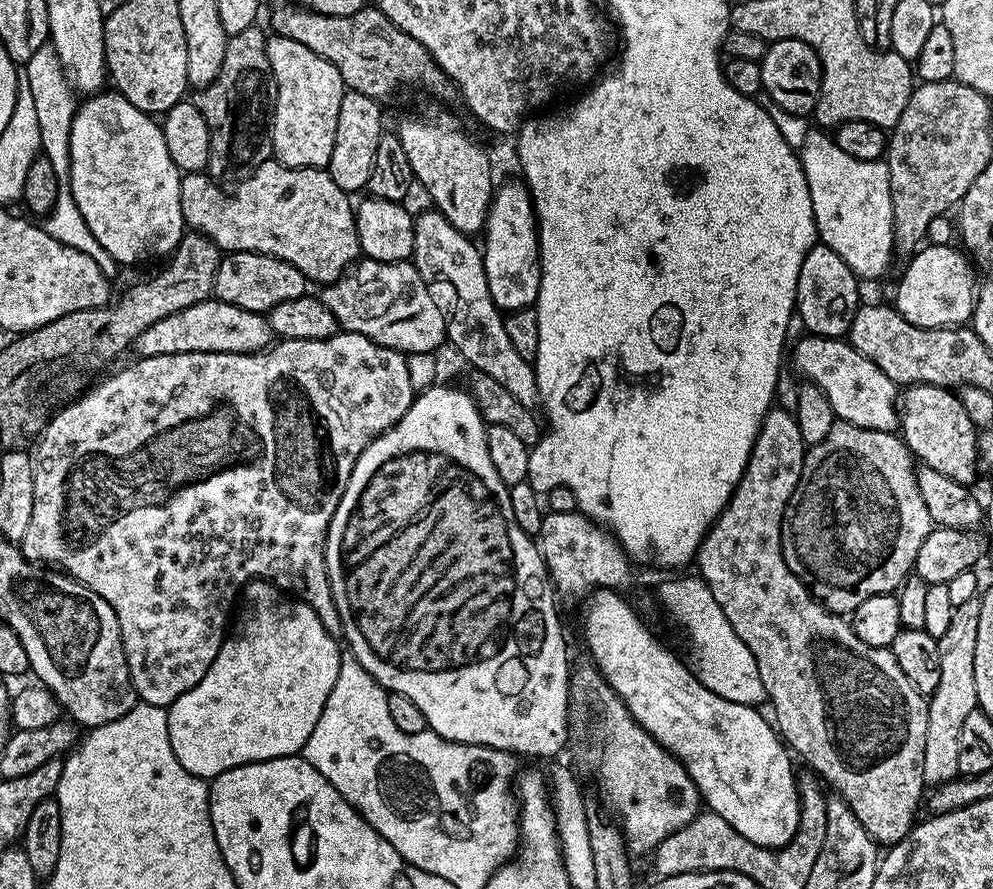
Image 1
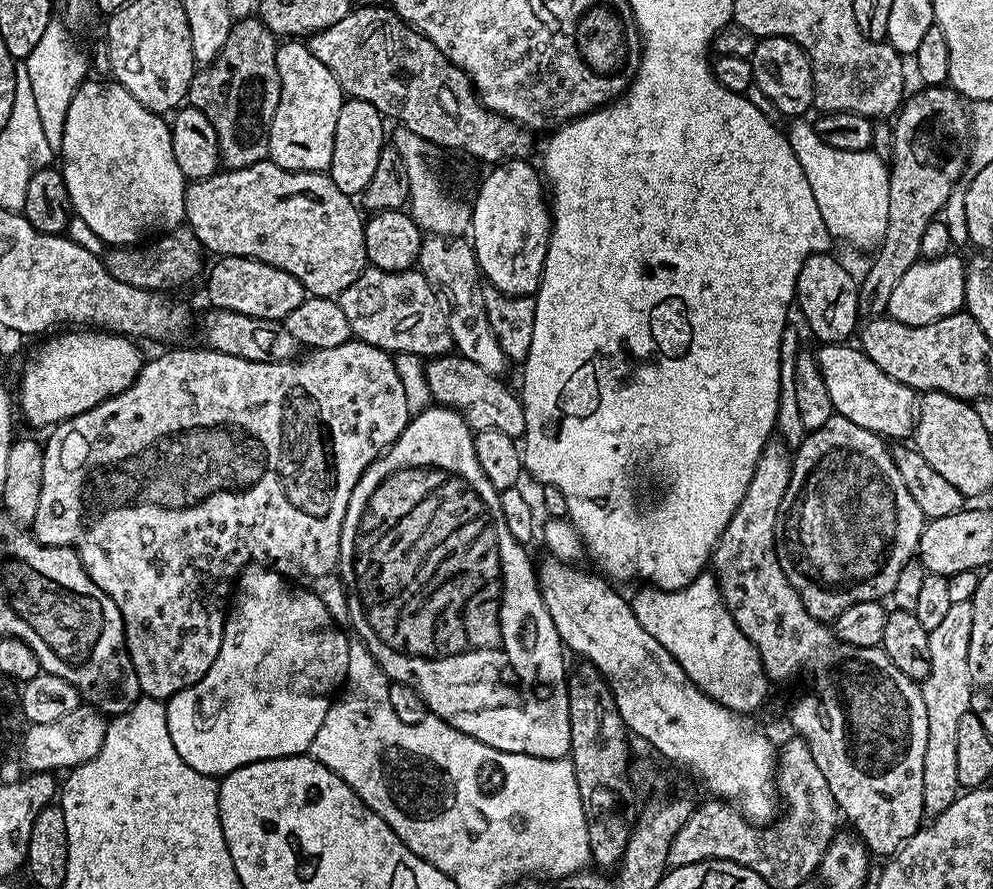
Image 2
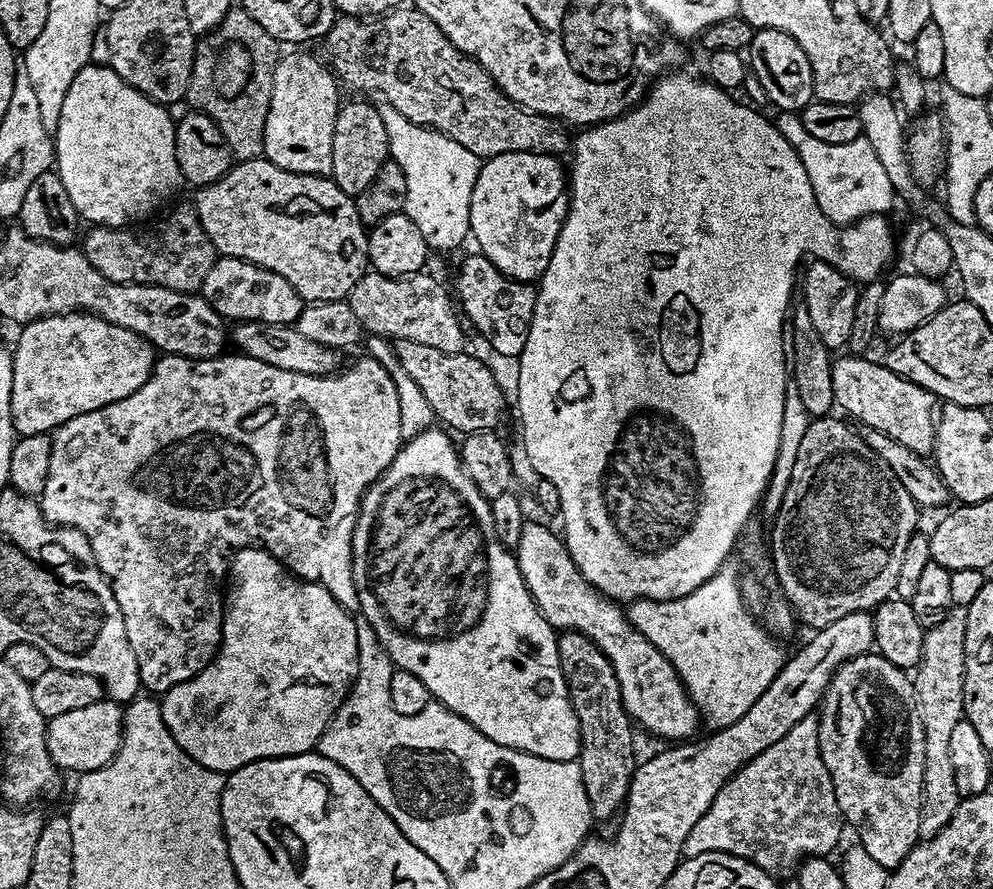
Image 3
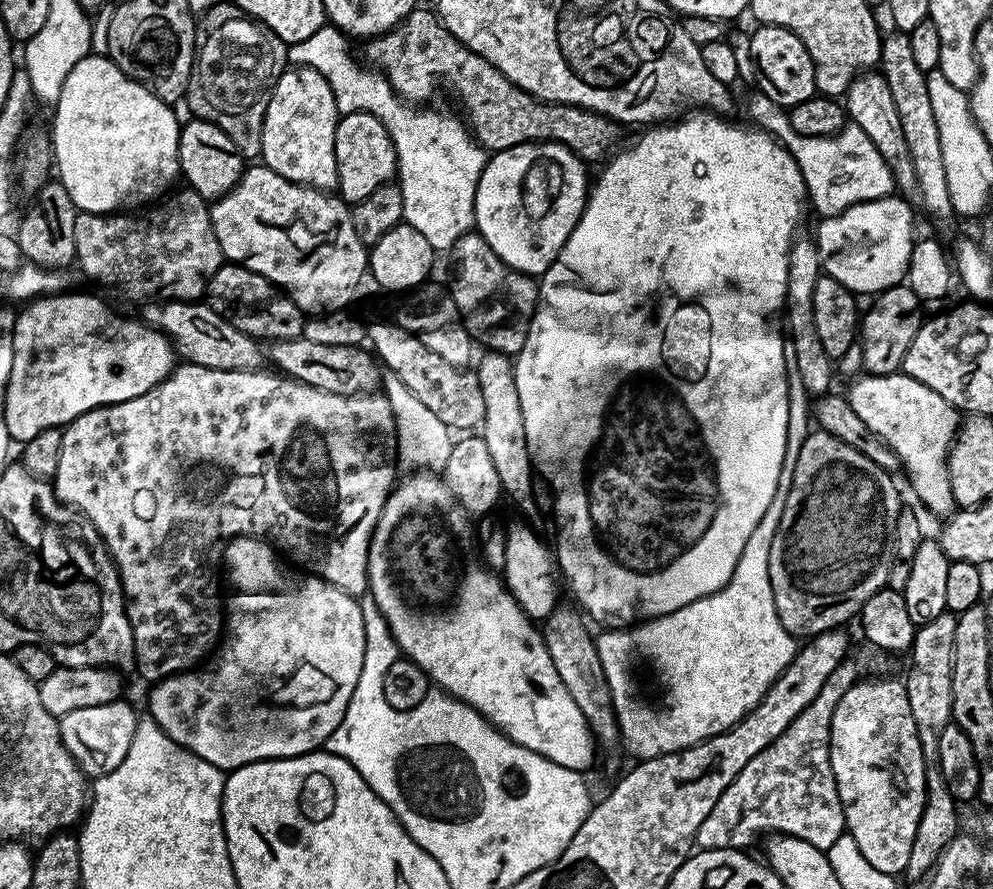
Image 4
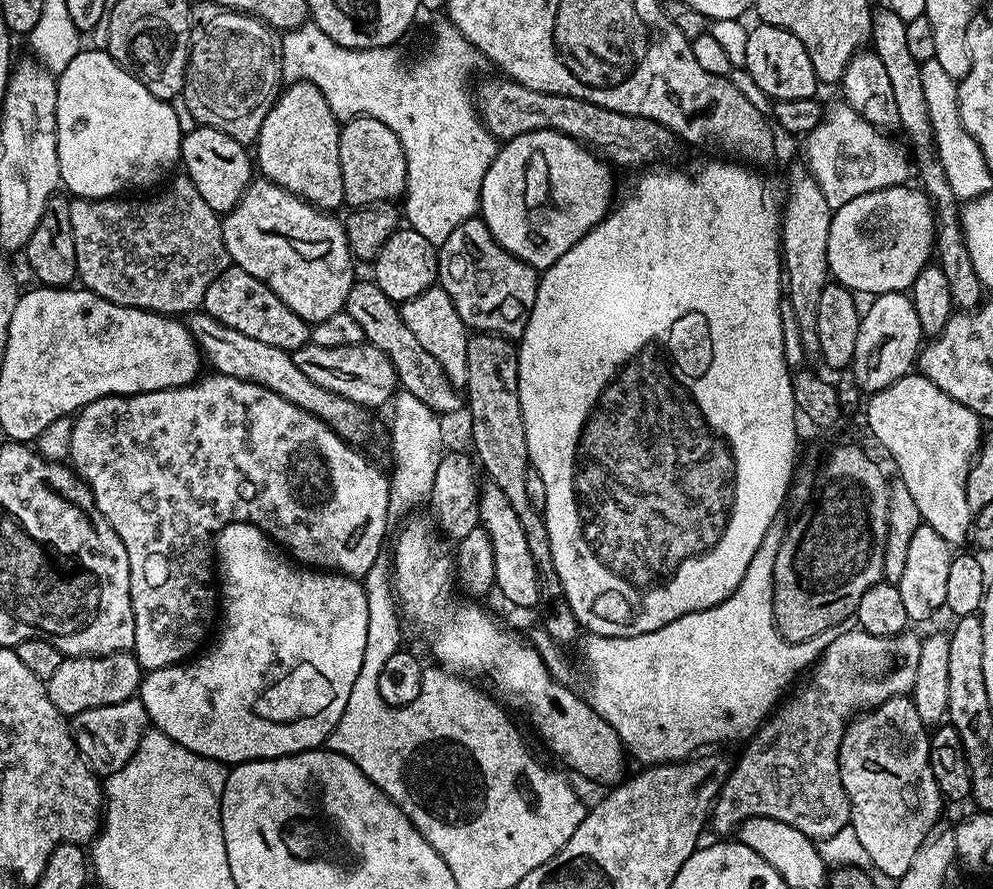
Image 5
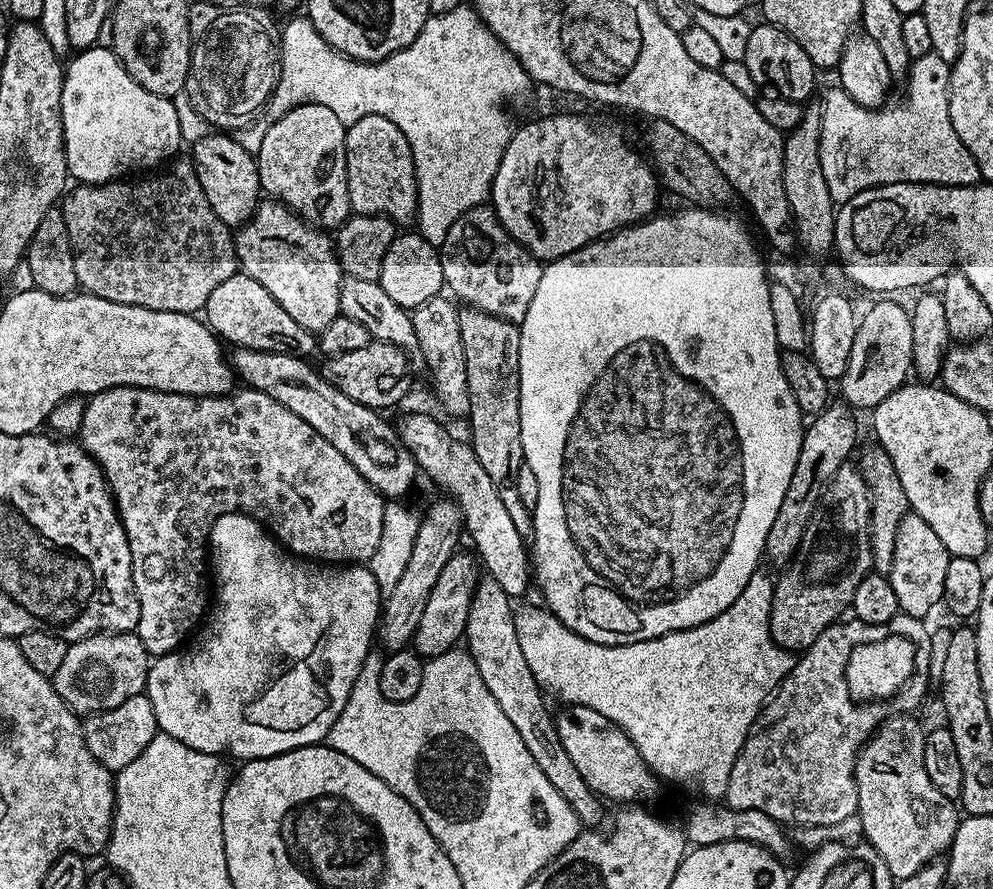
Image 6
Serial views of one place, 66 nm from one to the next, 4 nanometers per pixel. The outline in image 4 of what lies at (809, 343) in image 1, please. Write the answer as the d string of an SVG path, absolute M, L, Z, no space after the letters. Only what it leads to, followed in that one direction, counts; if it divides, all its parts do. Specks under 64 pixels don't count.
M897 370L888 376L869 376L861 374L847 385L846 395L850 406L854 406L854 414L866 422L866 426L878 438L882 438L894 450L894 454L900 459L903 471L908 471L908 480L916 491L916 496L936 516L948 518L953 515L957 507L956 499L950 486L950 474L948 473L948 451L952 448L952 442L956 439L962 423L961 413L942 394L934 394L930 386L922 386L914 378L905 376L903 371Z

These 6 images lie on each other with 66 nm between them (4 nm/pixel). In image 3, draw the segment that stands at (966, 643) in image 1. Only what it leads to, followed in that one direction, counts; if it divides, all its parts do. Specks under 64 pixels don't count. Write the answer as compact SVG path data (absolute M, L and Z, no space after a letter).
M949 607L946 618L938 622L924 634L922 646L922 658L914 669L914 687L916 689L916 709L922 722L922 734L926 742L926 754L924 755L924 769L922 770L922 782L924 793L922 794L922 806L920 807L920 840L933 840L942 829L954 818L962 799L958 790L958 782L954 780L954 765L950 759L950 737L954 726L964 719L964 663L966 662L966 607Z

